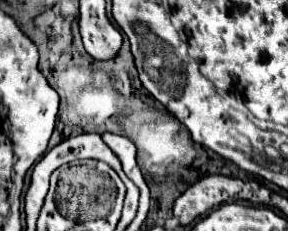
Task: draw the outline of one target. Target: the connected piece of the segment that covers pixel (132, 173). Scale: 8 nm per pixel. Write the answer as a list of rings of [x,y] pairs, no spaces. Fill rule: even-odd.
[[[105,132],[103,134],[105,138],[105,144],[115,150],[115,154],[121,158],[121,164],[123,164],[123,170],[125,174],[135,180],[137,188],[145,188],[145,206],[149,206],[149,186],[137,166],[137,160],[135,160],[135,154],[137,154],[137,148],[133,146],[133,142],[129,142],[129,138],[125,136],[119,136],[119,134],[111,134],[111,132]]]

